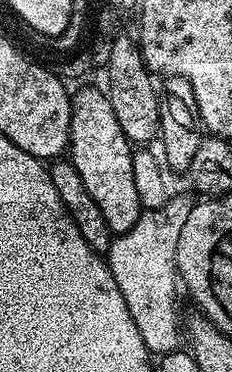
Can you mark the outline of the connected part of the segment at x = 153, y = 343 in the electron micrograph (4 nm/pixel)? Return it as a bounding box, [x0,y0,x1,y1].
[105,192,197,355]

